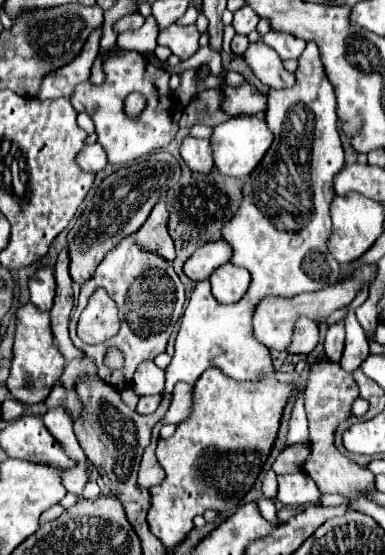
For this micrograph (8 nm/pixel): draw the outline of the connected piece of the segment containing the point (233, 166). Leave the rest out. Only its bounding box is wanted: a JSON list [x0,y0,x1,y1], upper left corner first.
[210,114,274,178]

